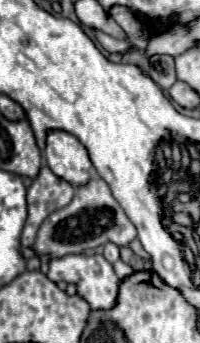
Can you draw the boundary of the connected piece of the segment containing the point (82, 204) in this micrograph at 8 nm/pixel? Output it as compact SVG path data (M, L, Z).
M97 174L91 176L91 180L75 190L73 200L61 208L49 214L33 242L33 250L39 256L43 266L49 266L53 258L63 258L67 254L81 254L85 250L93 250L105 242L115 242L117 246L127 246L137 236L135 226L125 216L119 202L113 198L109 184L99 178Z

